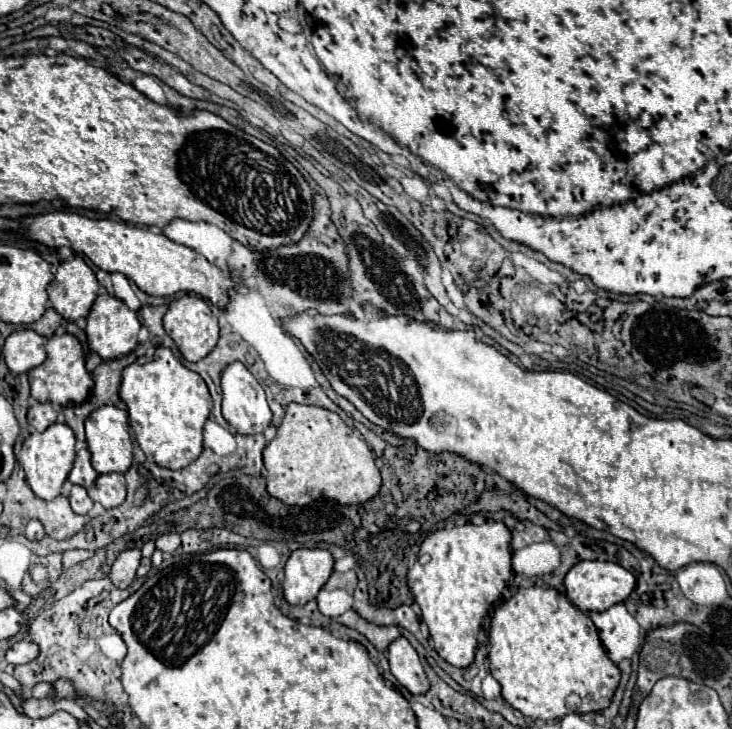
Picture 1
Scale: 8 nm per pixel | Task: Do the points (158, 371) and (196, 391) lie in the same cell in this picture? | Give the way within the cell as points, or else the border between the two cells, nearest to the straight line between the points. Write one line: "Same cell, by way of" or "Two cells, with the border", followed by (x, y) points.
Same cell, by way of (194, 386)

